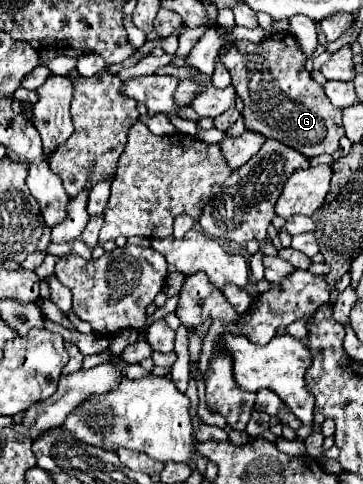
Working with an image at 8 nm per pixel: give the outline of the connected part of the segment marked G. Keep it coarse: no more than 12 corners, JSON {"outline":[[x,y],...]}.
{"outline":[[290,32],[222,62],[246,130],[334,154],[342,110]]}

